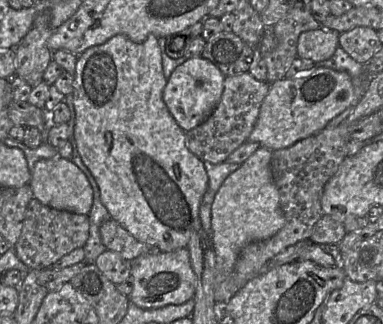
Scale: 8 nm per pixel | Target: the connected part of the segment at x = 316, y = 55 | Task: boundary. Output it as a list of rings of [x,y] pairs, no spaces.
[[[322,27],[301,33],[297,43],[297,58],[313,62],[331,58],[339,46],[340,34]]]

